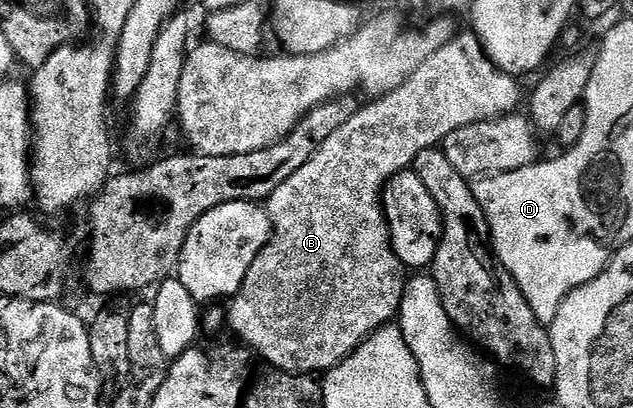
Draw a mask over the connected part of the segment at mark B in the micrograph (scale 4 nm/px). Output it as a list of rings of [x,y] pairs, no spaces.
[[[456,35],[450,44],[440,48],[415,72],[410,80],[396,88],[394,92],[388,92],[387,95],[374,99],[366,108],[365,105],[358,107],[355,115],[347,122],[343,122],[343,126],[339,126],[339,130],[335,130],[335,134],[331,134],[331,138],[327,138],[327,142],[323,142],[323,146],[317,151],[315,158],[311,158],[311,162],[307,162],[307,166],[295,170],[295,174],[291,174],[291,178],[287,178],[287,182],[283,182],[283,186],[279,186],[279,190],[275,190],[275,194],[269,196],[267,211],[269,221],[273,223],[273,233],[269,235],[267,246],[263,246],[263,250],[259,250],[259,258],[255,258],[255,262],[251,262],[251,270],[247,270],[247,278],[243,278],[243,286],[237,291],[237,295],[232,297],[227,308],[227,324],[230,329],[233,327],[234,334],[238,336],[236,339],[256,355],[258,352],[269,363],[270,369],[294,374],[324,374],[335,365],[343,363],[364,340],[368,339],[372,332],[377,332],[386,324],[398,319],[401,299],[407,283],[407,269],[395,254],[393,244],[389,240],[389,230],[385,223],[383,207],[385,183],[395,174],[406,171],[420,152],[438,147],[447,138],[447,134],[451,134],[463,126],[471,126],[480,120],[498,120],[500,116],[516,113],[518,111],[517,103],[520,100],[522,103],[523,100],[523,92],[521,96],[521,88],[517,85],[520,83],[514,77],[508,76],[506,72],[500,72],[490,62],[485,47],[481,45],[481,41],[477,39],[476,35],[468,35]]]

